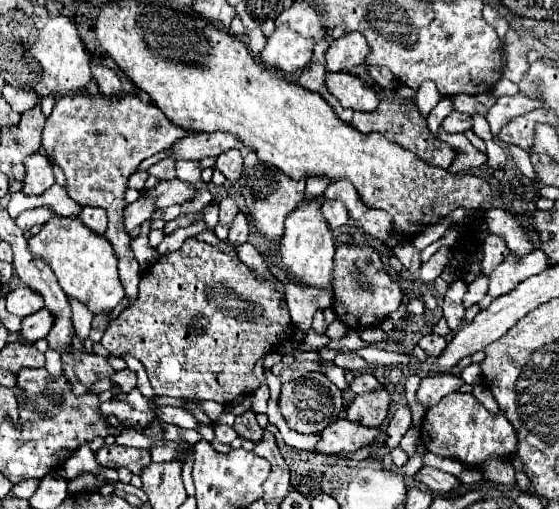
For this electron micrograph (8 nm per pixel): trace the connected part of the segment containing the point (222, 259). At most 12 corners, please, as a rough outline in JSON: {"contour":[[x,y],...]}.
{"contour":[[187,238],[101,344],[157,396],[225,402],[293,338],[283,294]]}

